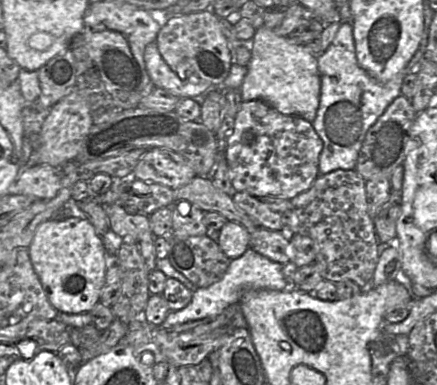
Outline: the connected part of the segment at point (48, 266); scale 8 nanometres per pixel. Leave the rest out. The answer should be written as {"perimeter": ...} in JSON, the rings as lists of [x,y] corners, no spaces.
{"perimeter":[[[75,217],[45,220],[36,228],[28,252],[47,297],[58,312],[86,313],[99,302],[109,255],[89,220]]]}

